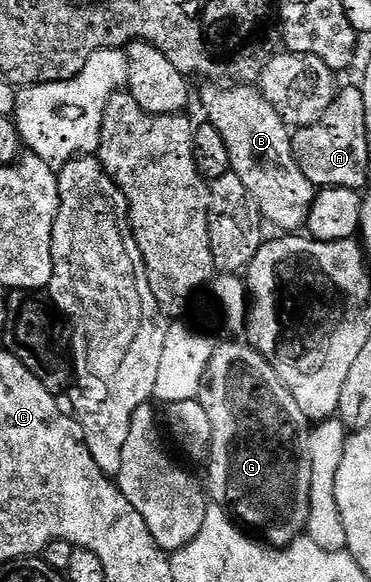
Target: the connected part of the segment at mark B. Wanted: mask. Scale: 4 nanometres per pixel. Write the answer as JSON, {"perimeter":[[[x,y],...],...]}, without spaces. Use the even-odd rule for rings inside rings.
{"perimeter":[[[207,86],[203,92],[203,108],[207,111],[206,123],[211,124],[221,134],[229,150],[231,171],[245,182],[249,194],[257,202],[264,221],[283,234],[295,234],[306,225],[309,212],[315,202],[316,187],[300,170],[295,160],[291,138],[292,129],[287,127],[269,106],[258,87],[223,88],[227,86]]]}

